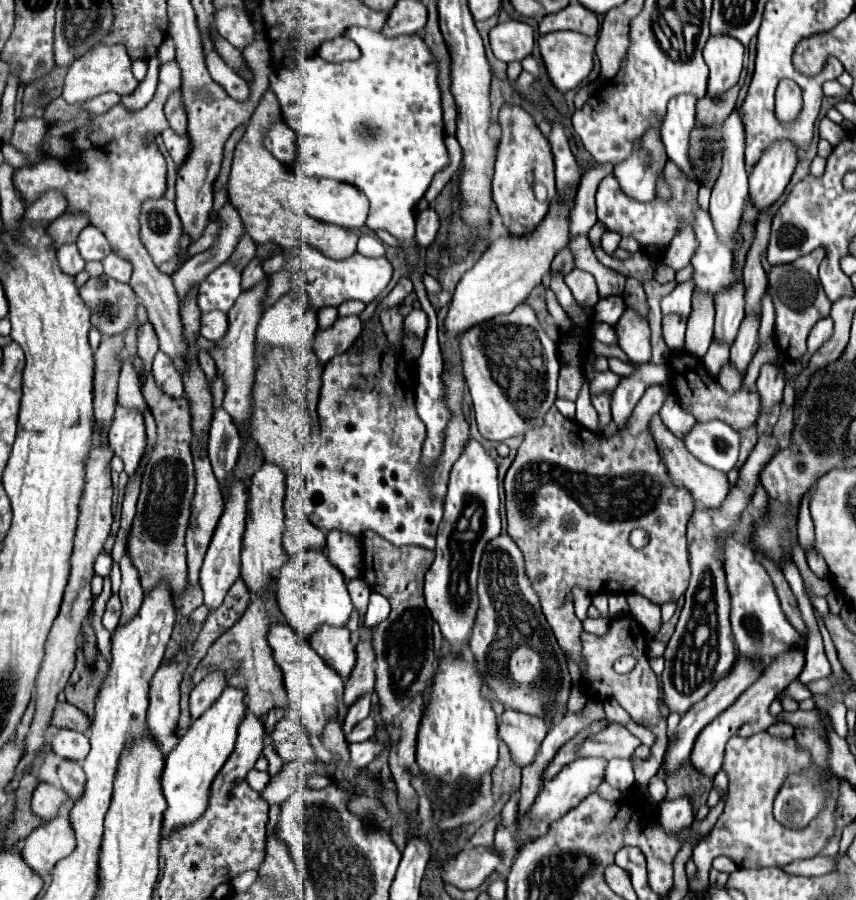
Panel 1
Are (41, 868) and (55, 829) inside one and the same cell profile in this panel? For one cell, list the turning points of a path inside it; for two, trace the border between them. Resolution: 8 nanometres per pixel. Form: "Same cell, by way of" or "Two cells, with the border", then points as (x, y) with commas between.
Same cell, by way of (42, 849)

